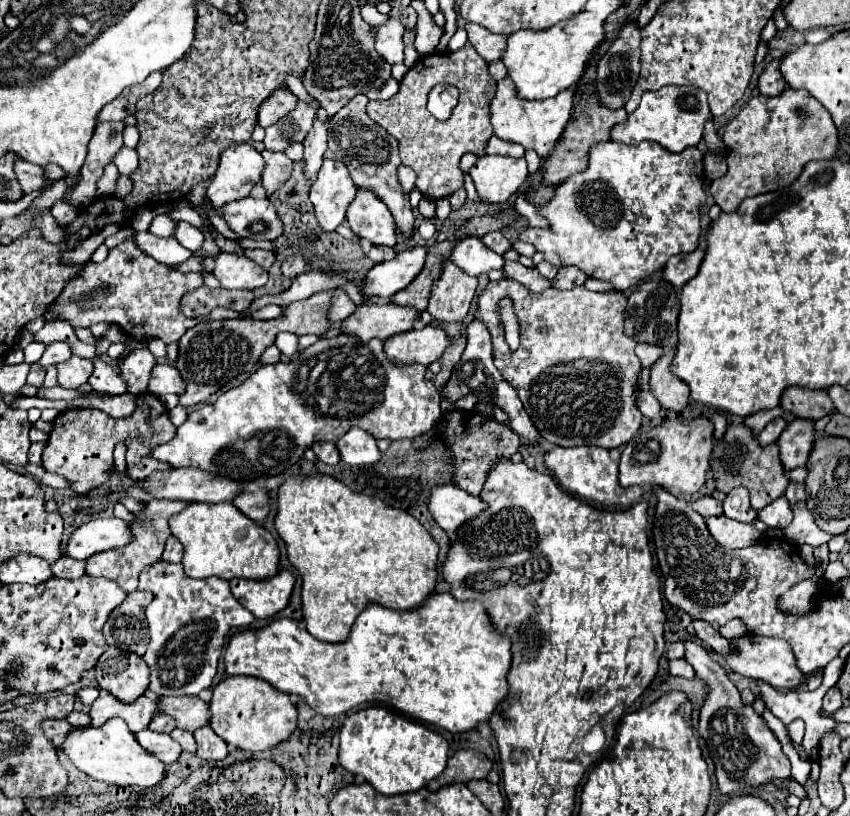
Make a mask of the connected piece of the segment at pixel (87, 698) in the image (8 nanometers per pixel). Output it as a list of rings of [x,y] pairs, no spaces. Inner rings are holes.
[[[97,686],[81,688],[81,690],[77,692],[77,696],[81,698],[81,702],[83,702],[85,706],[91,706],[91,702],[95,702],[95,700],[97,700],[97,696],[99,696],[99,688],[97,688]]]

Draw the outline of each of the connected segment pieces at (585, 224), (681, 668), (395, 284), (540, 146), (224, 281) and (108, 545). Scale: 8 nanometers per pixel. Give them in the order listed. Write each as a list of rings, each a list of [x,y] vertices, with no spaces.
[[[615,140],[599,142],[589,154],[589,168],[581,174],[573,174],[573,178],[565,180],[565,184],[559,184],[553,202],[537,208],[551,222],[551,230],[529,226],[521,234],[521,240],[531,242],[539,252],[545,254],[545,260],[557,268],[563,264],[577,266],[587,276],[607,280],[617,290],[625,292],[649,278],[653,272],[661,270],[671,256],[693,252],[699,246],[699,210],[707,204],[703,182],[705,170],[699,148],[691,146],[679,154],[673,154],[661,144],[647,140],[639,146],[625,146]]]
[[[671,660],[669,662],[669,672],[673,676],[683,676],[683,678],[695,678],[695,670],[687,660]]]
[[[415,246],[399,252],[389,262],[377,264],[369,274],[363,284],[363,294],[367,298],[383,298],[389,300],[395,292],[407,288],[417,274],[423,270],[427,258],[427,248],[425,246]]]
[[[503,78],[497,82],[497,94],[491,102],[491,124],[493,124],[495,136],[509,140],[509,142],[517,142],[525,150],[535,150],[541,158],[545,158],[553,150],[565,124],[571,118],[573,98],[575,98],[575,88],[567,88],[563,92],[559,92],[555,98],[535,100],[535,102],[523,100],[517,94],[517,88],[511,82],[511,78]]]
[[[219,252],[215,256],[217,264],[213,270],[213,276],[219,278],[223,288],[229,290],[237,290],[237,288],[245,288],[245,290],[255,290],[267,284],[267,270],[261,268],[257,262],[249,260],[245,254],[225,254]]]
[[[119,518],[91,520],[73,532],[67,546],[67,556],[77,560],[87,560],[97,552],[107,552],[125,546],[131,540],[133,534],[127,522]]]

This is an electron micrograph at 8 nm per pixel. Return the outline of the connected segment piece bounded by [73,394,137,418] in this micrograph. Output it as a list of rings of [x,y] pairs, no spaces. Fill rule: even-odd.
[[[121,394],[121,396],[113,396],[113,398],[77,398],[73,400],[73,408],[85,408],[85,406],[93,406],[93,408],[105,408],[107,414],[115,416],[115,418],[127,418],[135,412],[137,408],[137,398],[133,394]]]

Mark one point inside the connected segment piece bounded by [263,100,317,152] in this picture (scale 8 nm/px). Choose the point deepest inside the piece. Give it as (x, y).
(294, 128)

